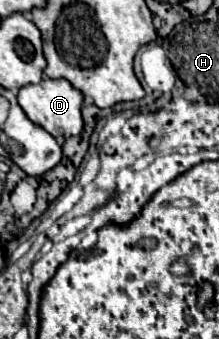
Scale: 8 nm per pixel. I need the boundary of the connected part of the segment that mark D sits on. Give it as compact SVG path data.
M42 79L36 85L26 85L18 93L18 103L34 125L40 125L56 139L68 139L72 135L80 135L84 129L80 113L82 93L76 87L72 87L72 83L66 79Z

